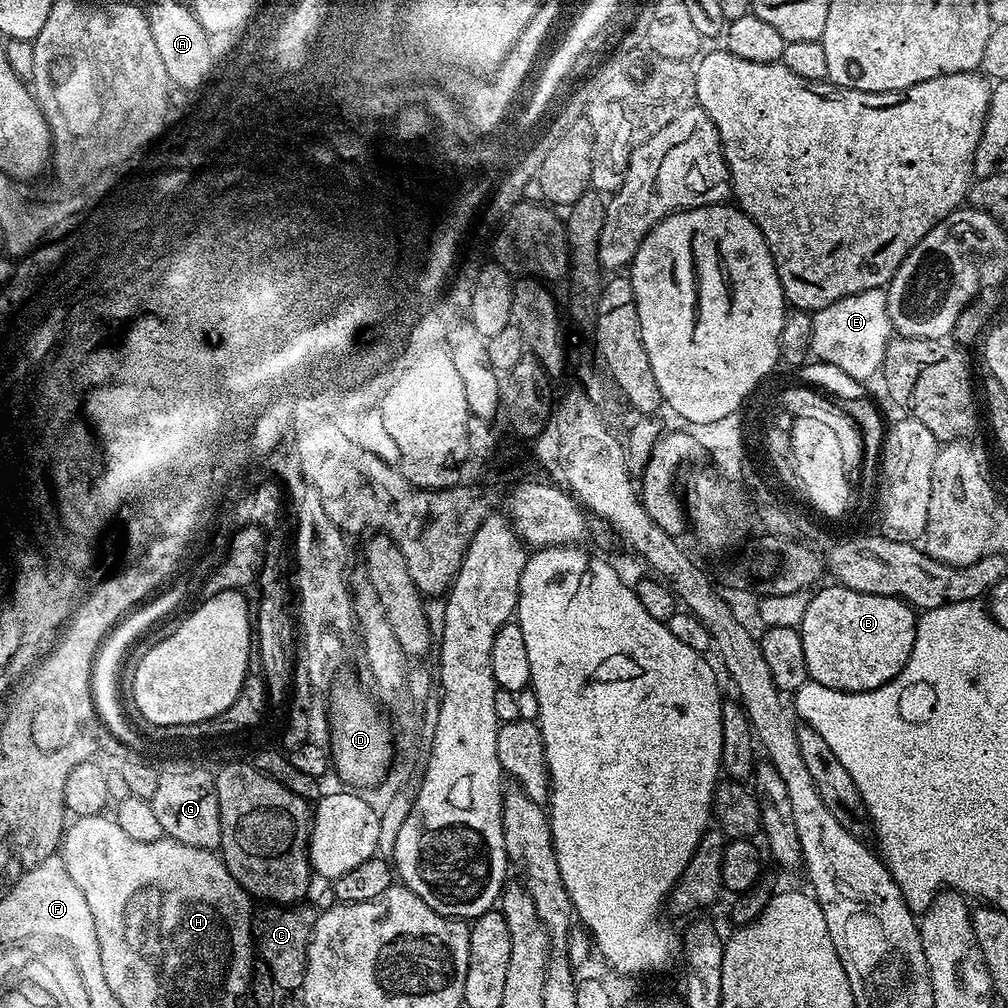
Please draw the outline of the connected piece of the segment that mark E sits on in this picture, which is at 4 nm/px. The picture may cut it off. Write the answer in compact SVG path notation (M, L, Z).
M884 288L850 294L812 313L812 351L817 361L838 366L863 382L881 371L887 344L894 336L888 313L888 293Z

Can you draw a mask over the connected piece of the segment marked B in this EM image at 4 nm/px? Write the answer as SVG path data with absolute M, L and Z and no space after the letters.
M829 584L829 588L817 587L807 597L805 616L799 624L808 675L839 692L880 688L901 672L914 650L917 613L899 596L862 594L842 584Z

